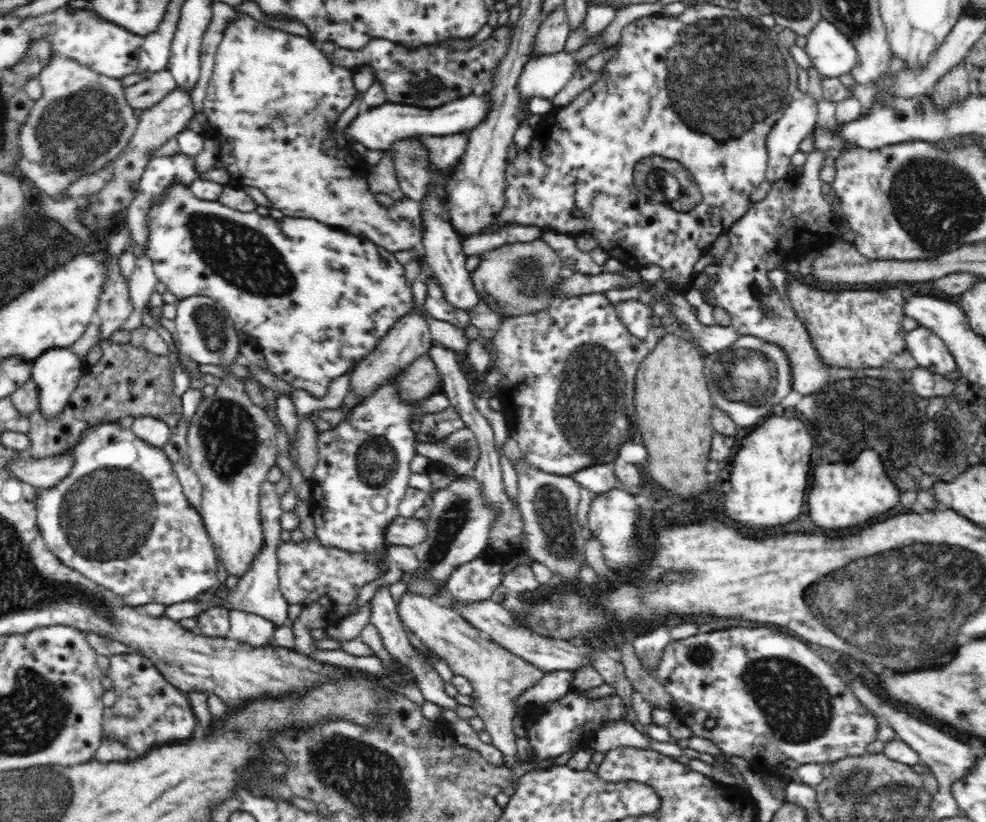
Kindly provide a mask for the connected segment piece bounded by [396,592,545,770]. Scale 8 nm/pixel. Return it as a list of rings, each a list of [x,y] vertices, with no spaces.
[[[405,592],[399,605],[396,605],[396,612],[403,624],[406,624],[437,658],[444,660],[454,675],[465,676],[471,682],[471,696],[474,698],[471,707],[484,721],[485,730],[491,736],[492,746],[502,752],[504,767],[512,770],[518,761],[515,743],[517,736],[512,730],[512,718],[517,715],[518,710],[514,700],[524,690],[538,684],[545,672],[482,634],[458,610],[440,607],[423,594]]]

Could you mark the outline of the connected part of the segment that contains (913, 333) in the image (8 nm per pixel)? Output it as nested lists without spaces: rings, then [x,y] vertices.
[[[925,327],[905,332],[905,341],[916,363],[932,372],[948,377],[956,375],[957,364],[945,342]]]

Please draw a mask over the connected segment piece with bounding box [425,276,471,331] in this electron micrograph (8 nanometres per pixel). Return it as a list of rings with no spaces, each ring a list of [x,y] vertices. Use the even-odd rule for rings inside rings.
[[[433,276],[425,280],[425,285],[428,287],[425,308],[432,313],[433,318],[446,321],[456,325],[462,331],[466,331],[466,328],[471,324],[469,314],[456,309],[456,307],[450,305],[450,301],[446,301],[438,281]]]

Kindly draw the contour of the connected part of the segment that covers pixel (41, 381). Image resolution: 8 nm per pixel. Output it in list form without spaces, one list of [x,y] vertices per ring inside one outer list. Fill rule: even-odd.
[[[50,348],[31,366],[31,378],[39,394],[39,411],[44,420],[56,420],[76,390],[84,366],[71,348]]]

